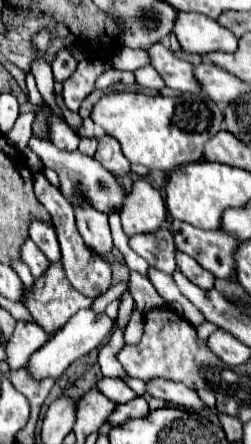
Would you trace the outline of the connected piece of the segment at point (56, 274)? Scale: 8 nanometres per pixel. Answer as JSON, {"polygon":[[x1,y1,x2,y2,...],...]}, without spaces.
{"polygon":[[51,265,27,293,27,309,33,319,47,331,57,331,79,309,91,309,93,299,73,291,65,281,63,265]]}

